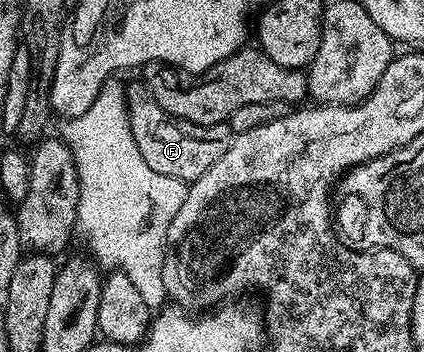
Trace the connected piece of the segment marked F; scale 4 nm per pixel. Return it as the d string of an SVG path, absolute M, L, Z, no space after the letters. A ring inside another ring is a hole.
M143 83L127 86L126 102L134 143L138 143L142 159L146 159L146 164L158 171L158 175L170 175L179 181L191 183L206 175L206 171L210 171L210 167L214 167L214 163L218 163L218 159L222 159L230 147L234 134L227 123L195 125L189 121L178 121L168 116L162 107L158 107L152 92Z

